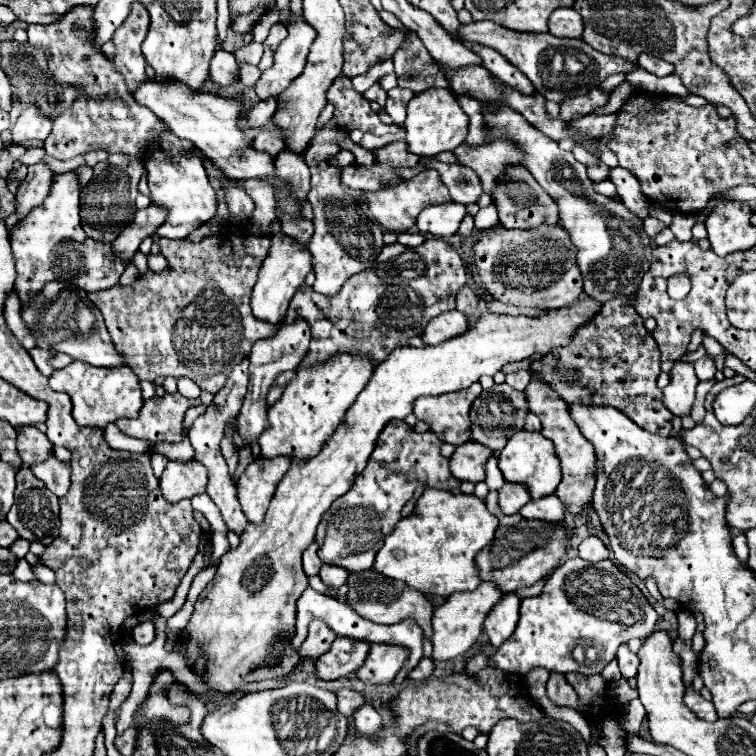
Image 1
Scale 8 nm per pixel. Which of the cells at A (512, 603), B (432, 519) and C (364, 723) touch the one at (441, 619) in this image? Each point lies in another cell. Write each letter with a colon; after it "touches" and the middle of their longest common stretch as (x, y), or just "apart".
A: touches (491, 611)
B: touches (465, 591)
C: apart

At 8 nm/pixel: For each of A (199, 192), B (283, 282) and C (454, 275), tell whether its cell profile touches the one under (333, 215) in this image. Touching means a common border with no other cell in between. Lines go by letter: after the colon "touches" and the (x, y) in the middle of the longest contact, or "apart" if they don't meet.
A: apart
B: touches (311, 257)
C: touches (348, 278)

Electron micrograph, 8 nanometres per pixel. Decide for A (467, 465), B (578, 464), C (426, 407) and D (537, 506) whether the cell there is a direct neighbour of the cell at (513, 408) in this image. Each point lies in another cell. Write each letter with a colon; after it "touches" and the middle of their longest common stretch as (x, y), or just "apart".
A: touches (485, 446)
B: touches (526, 400)
C: touches (468, 414)
D: apart

